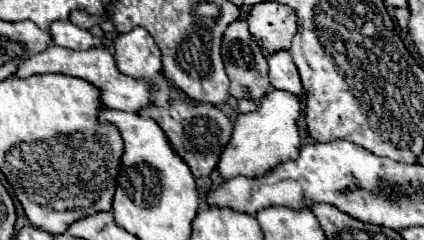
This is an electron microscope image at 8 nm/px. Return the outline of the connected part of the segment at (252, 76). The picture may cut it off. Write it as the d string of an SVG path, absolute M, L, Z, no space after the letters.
M234 20L222 38L222 58L224 66L230 78L230 94L234 98L248 98L248 100L260 100L270 90L268 80L268 58L260 48L260 42L250 34L246 20Z

